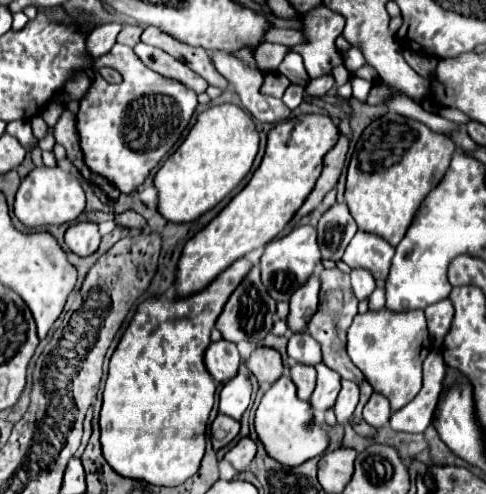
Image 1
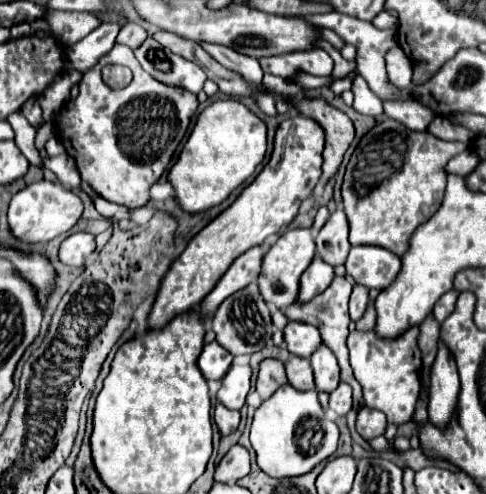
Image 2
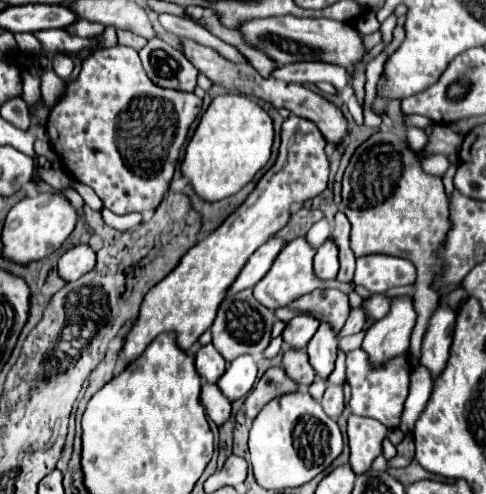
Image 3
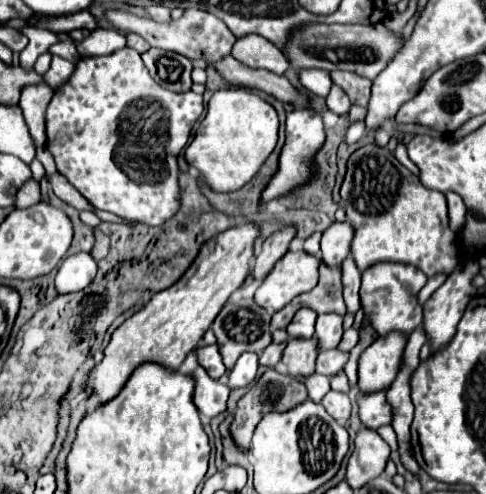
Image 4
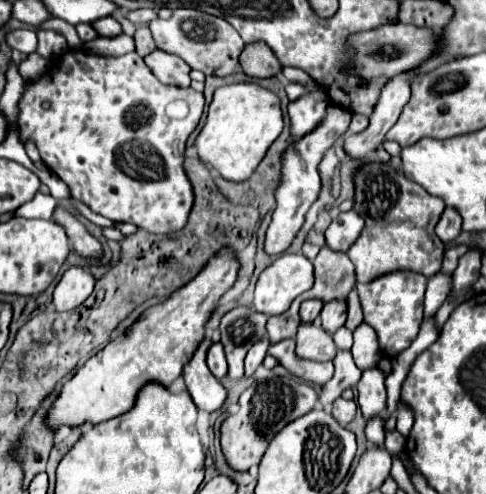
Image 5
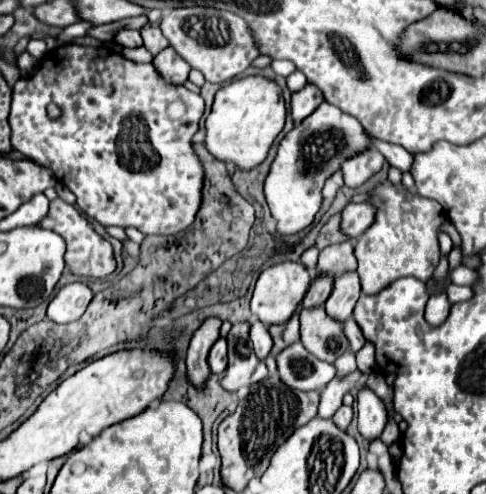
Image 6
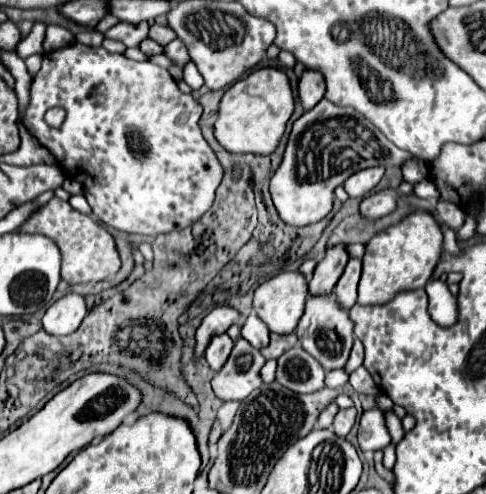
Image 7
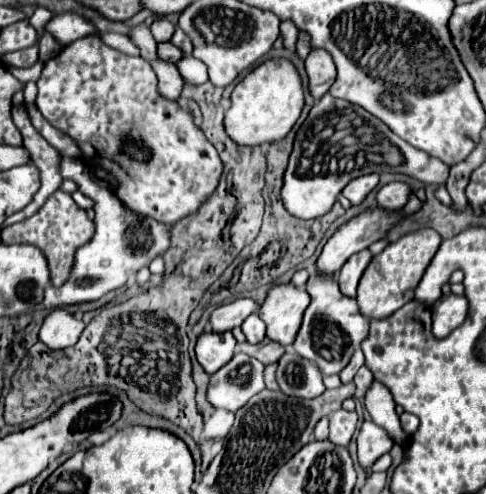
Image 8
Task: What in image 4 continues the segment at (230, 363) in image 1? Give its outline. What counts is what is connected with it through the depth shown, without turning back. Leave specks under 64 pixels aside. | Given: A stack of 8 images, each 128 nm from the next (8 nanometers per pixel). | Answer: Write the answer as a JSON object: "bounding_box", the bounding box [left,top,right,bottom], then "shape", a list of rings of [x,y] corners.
{"bounding_box":[196,344,226,380],"shape":[[[212,344],[212,346],[202,346],[202,348],[198,348],[196,352],[198,352],[198,362],[206,368],[206,372],[208,372],[214,380],[218,380],[220,376],[226,374],[226,366],[224,366],[224,362],[222,362],[222,356],[220,356],[220,350],[218,350],[216,344]]]}

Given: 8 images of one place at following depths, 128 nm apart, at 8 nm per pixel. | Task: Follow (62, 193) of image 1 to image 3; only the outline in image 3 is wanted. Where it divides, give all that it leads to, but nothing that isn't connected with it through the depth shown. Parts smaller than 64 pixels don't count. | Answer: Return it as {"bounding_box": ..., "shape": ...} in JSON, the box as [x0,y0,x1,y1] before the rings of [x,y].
{"bounding_box":[2,194,78,266],"shape":[[[38,194],[32,198],[26,196],[16,206],[12,206],[12,210],[6,216],[2,230],[2,254],[6,256],[6,260],[20,266],[44,260],[52,252],[56,252],[72,234],[76,218],[78,214],[74,206],[62,194]]]}

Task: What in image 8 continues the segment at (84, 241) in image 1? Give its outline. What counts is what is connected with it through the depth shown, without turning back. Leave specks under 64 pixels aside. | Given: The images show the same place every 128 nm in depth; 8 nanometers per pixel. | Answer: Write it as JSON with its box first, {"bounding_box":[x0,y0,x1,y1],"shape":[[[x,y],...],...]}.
{"bounding_box":[40,310,82,350],"shape":[[[56,310],[46,316],[40,328],[40,342],[44,342],[50,350],[68,348],[78,342],[82,330],[82,320],[76,320],[68,310]]]}

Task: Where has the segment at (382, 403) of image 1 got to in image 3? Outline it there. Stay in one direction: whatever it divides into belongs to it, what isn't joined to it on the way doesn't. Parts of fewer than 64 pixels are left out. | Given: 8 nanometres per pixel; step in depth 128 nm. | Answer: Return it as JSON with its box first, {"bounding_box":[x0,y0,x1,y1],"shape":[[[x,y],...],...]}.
{"bounding_box":[348,416,388,476],"shape":[[[350,416],[348,418],[348,440],[350,440],[350,468],[356,476],[370,470],[372,462],[382,454],[382,442],[388,428],[372,418]]]}

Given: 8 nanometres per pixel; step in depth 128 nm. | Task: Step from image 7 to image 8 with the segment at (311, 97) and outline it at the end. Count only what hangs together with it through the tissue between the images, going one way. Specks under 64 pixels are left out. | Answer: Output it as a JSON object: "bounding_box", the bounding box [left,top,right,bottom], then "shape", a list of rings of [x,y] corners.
{"bounding_box":[306,48,336,100],"shape":[[[316,48],[308,54],[306,72],[310,78],[310,94],[316,100],[322,98],[336,80],[336,66],[332,62],[332,56],[322,48]]]}

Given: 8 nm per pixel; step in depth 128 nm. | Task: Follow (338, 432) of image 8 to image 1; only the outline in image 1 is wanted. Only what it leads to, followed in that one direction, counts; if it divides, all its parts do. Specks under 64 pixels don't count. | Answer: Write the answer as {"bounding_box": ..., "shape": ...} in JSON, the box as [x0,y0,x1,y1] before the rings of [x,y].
{"bounding_box":[334,380,358,424],"shape":[[[342,380],[342,390],[334,404],[334,414],[340,424],[346,424],[350,420],[356,404],[358,404],[358,386],[352,384],[350,380]]]}

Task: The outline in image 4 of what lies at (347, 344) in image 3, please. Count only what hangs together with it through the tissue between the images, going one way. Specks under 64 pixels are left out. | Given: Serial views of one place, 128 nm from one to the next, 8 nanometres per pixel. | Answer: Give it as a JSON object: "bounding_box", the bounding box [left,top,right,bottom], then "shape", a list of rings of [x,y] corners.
{"bounding_box":[316,350,348,376],"shape":[[[322,350],[316,360],[316,372],[324,376],[336,376],[344,370],[344,364],[348,362],[348,354],[340,350]]]}

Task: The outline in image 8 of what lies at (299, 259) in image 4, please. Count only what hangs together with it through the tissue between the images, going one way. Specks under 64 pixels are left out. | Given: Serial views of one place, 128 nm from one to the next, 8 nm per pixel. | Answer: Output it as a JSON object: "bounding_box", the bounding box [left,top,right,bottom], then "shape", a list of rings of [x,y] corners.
{"bounding_box":[258,284,310,346],"shape":[[[294,284],[274,286],[258,312],[266,322],[266,338],[282,346],[290,346],[300,330],[308,304],[310,296],[306,290],[300,290]]]}

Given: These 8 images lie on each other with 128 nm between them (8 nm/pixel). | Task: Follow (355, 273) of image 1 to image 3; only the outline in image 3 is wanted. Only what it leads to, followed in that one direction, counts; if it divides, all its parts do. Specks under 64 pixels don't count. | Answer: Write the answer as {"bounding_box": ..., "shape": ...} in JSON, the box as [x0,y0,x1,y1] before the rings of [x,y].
{"bounding_box":[338,308,364,338],"shape":[[[356,308],[356,310],[350,312],[350,318],[346,320],[346,324],[344,324],[344,328],[340,330],[338,336],[344,338],[344,336],[350,336],[350,334],[358,334],[362,330],[362,326],[364,326],[364,312],[360,308]]]}

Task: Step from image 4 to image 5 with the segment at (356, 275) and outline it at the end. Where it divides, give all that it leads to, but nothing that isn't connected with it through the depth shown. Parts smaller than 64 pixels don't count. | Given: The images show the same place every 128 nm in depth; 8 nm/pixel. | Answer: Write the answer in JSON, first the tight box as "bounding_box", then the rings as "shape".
{"bounding_box":[346,290,362,332],"shape":[[[352,290],[352,292],[348,294],[348,320],[346,320],[346,328],[354,332],[360,324],[362,324],[360,302],[358,302],[358,294],[356,294],[356,290]]]}

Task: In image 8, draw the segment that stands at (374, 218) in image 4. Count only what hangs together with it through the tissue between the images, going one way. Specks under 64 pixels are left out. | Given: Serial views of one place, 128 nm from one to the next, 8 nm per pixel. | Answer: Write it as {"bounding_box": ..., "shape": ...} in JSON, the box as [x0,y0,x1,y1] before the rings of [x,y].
{"bounding_box":[358,230,442,320],"shape":[[[432,230],[414,232],[408,236],[402,236],[398,242],[392,242],[382,254],[372,258],[372,264],[366,268],[360,284],[358,284],[358,304],[366,318],[384,320],[392,316],[396,310],[400,310],[406,302],[414,298],[414,290],[418,282],[424,276],[424,270],[428,268],[430,260],[438,252],[442,238],[436,236]]]}

